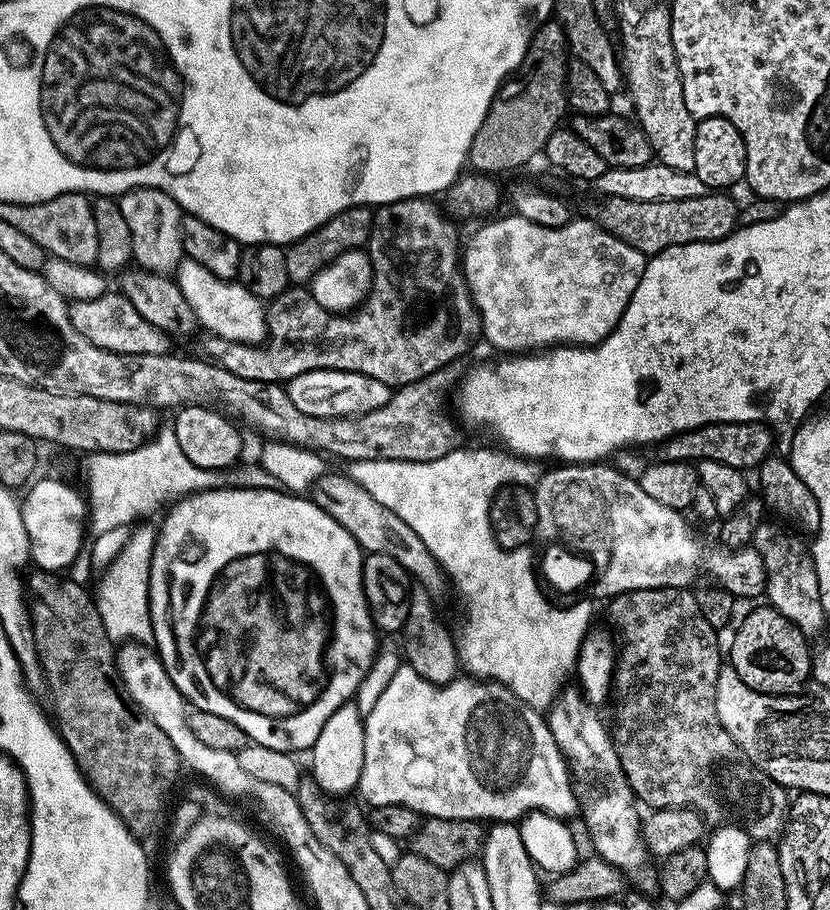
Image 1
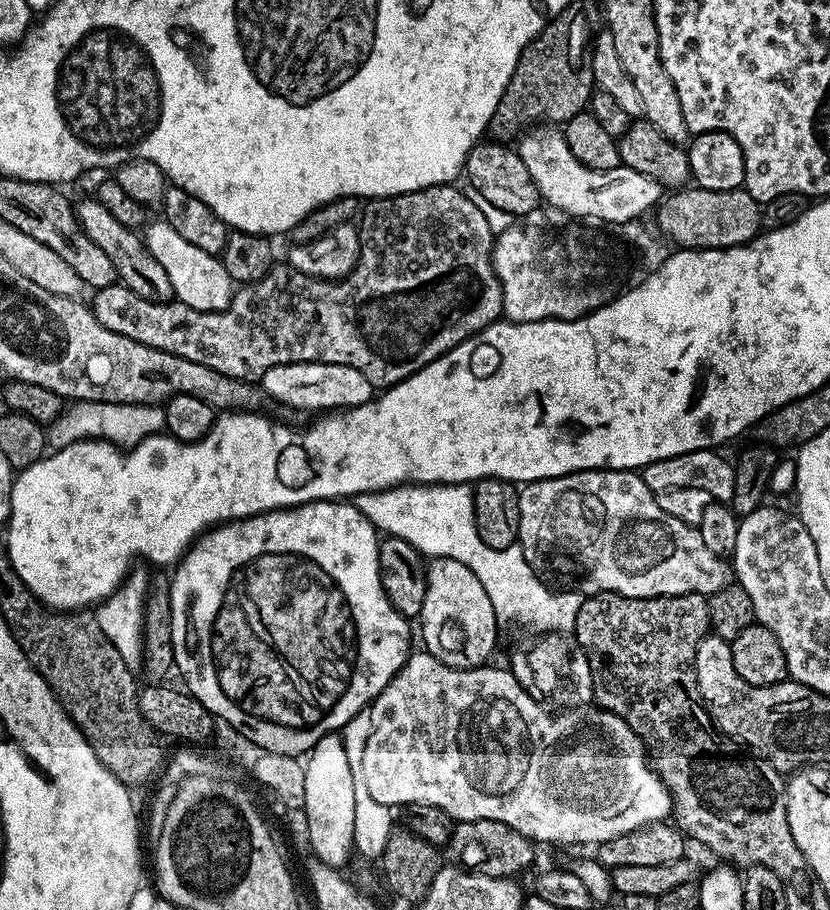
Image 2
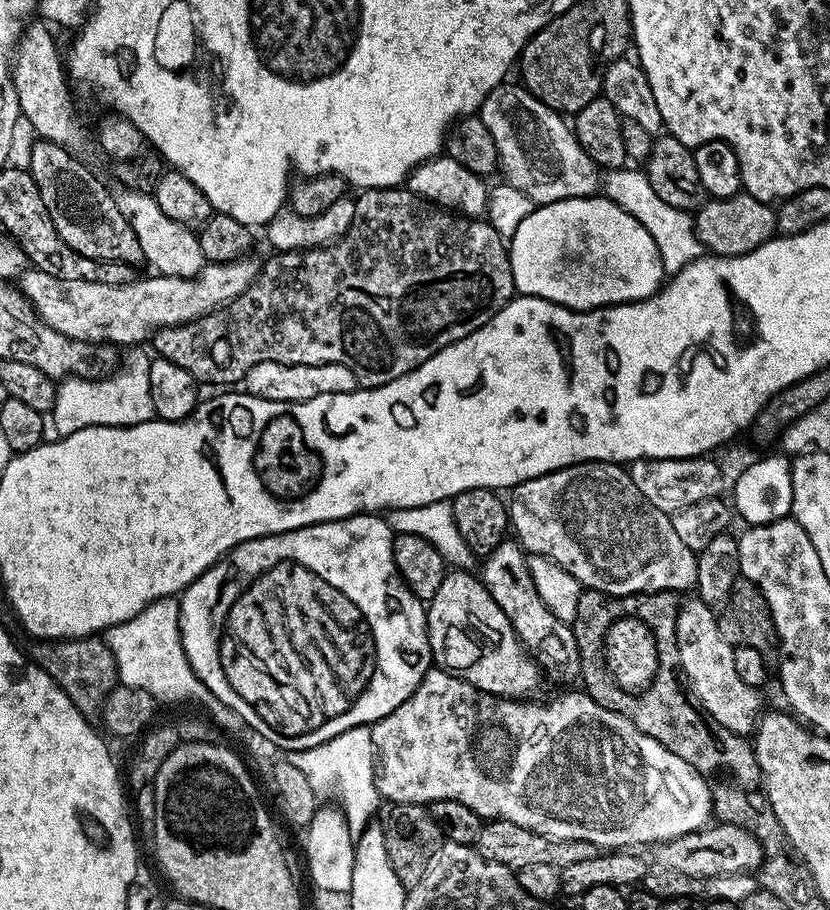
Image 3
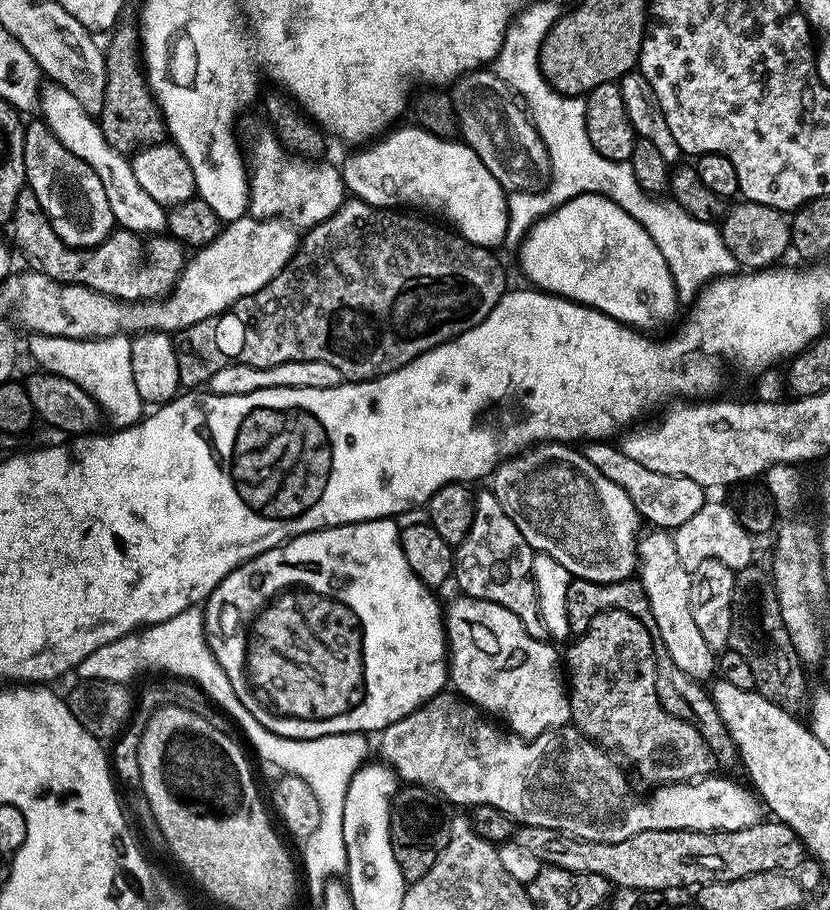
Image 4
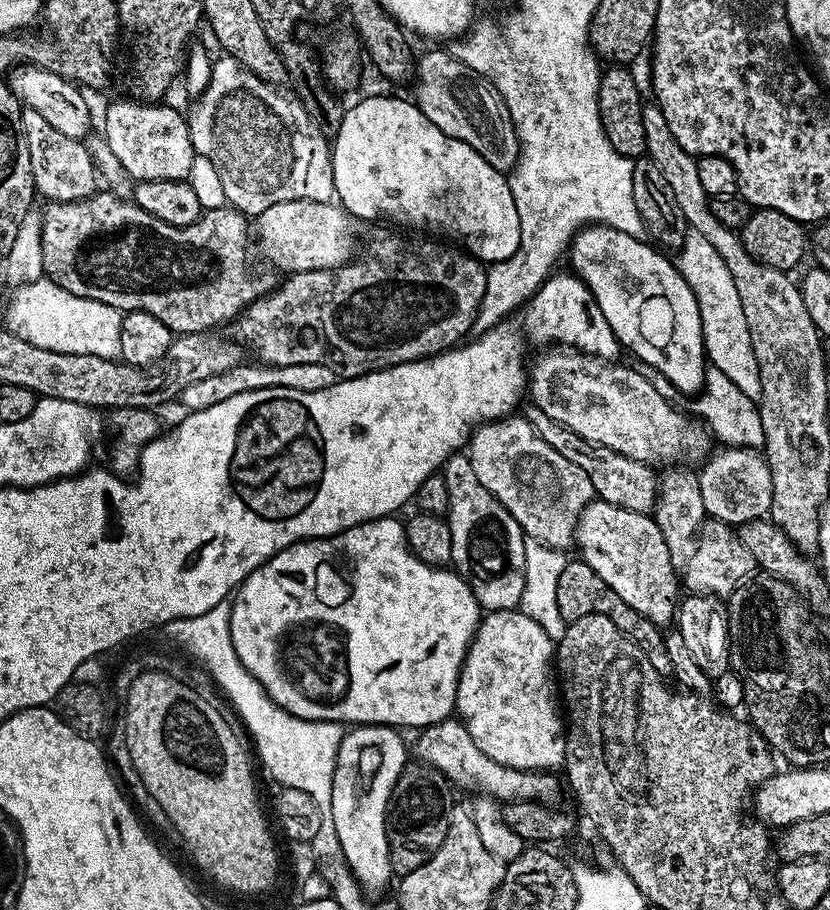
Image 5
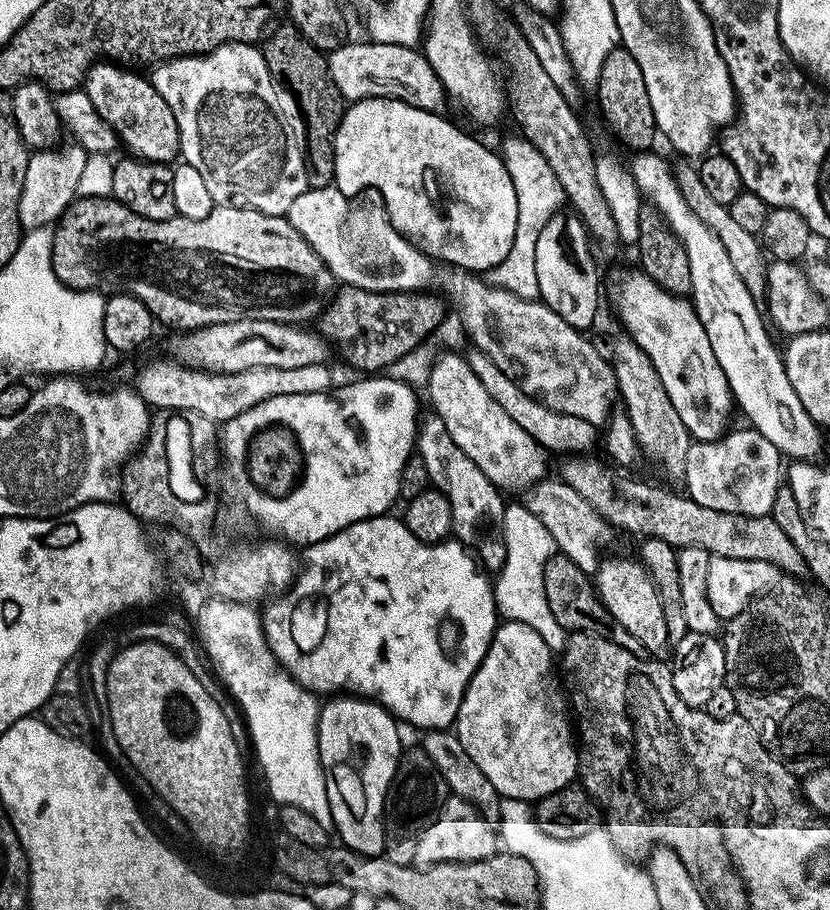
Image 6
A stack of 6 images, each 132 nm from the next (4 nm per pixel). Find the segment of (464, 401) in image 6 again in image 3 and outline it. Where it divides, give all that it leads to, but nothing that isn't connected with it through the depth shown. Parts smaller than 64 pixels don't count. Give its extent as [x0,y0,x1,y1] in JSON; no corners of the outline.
[510,460,698,596]

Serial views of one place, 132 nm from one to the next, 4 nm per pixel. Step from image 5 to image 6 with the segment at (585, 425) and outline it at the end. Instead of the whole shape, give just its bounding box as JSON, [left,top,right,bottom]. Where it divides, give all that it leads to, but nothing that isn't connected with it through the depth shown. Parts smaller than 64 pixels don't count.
[440,270,618,426]

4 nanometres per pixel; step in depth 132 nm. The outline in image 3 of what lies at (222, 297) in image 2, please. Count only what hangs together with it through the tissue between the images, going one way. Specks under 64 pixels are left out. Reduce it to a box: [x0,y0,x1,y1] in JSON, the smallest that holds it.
[114,187,206,276]

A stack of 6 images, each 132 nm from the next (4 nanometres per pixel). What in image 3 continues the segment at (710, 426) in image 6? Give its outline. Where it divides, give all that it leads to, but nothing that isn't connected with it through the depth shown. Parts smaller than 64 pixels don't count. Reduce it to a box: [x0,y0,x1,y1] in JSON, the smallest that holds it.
[507,194,666,310]

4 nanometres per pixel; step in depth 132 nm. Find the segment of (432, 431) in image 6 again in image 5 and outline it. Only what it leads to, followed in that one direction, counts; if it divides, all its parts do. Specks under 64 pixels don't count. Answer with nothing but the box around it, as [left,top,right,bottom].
[442,454,526,613]

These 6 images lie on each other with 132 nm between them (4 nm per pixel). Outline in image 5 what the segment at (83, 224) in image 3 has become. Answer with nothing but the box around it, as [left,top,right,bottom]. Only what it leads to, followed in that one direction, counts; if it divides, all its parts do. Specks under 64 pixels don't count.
[20,108,98,204]

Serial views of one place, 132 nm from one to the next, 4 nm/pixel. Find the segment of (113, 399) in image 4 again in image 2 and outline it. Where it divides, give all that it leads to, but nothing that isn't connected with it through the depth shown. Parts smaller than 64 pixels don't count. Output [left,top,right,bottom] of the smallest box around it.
[46,400,165,449]

